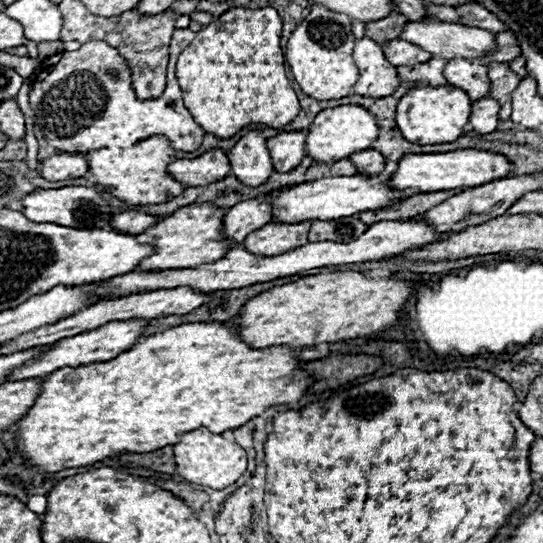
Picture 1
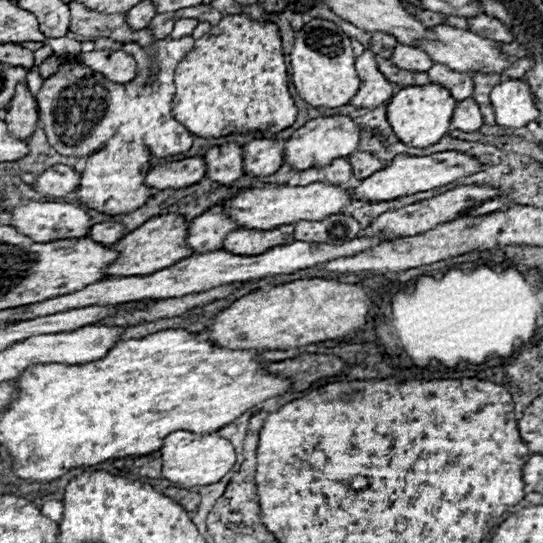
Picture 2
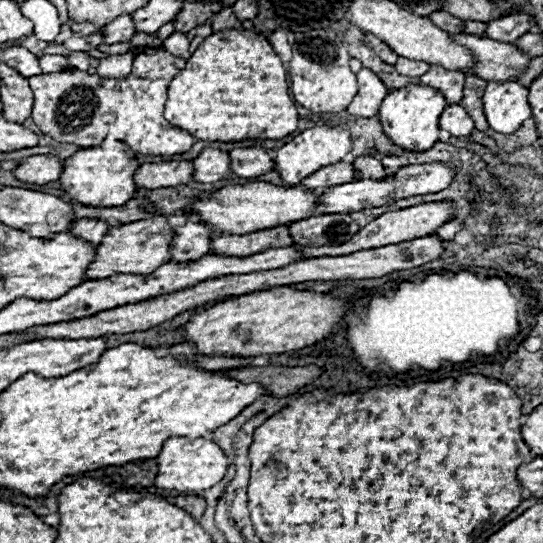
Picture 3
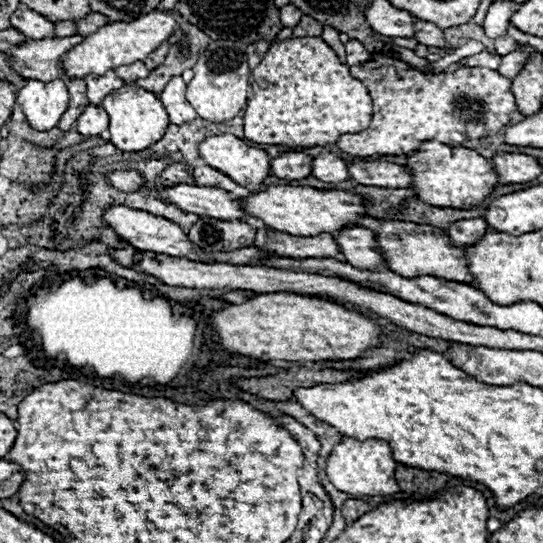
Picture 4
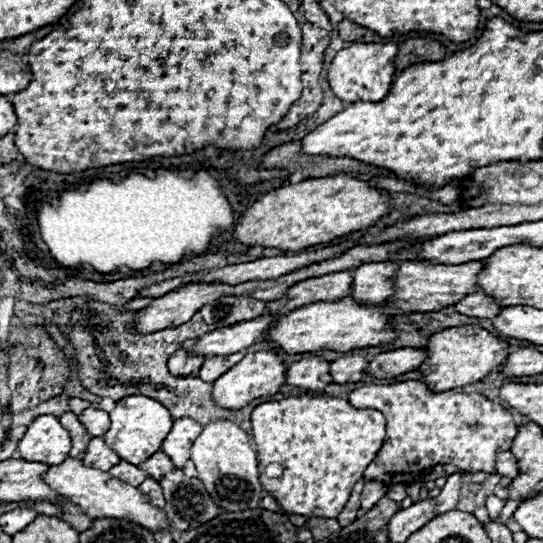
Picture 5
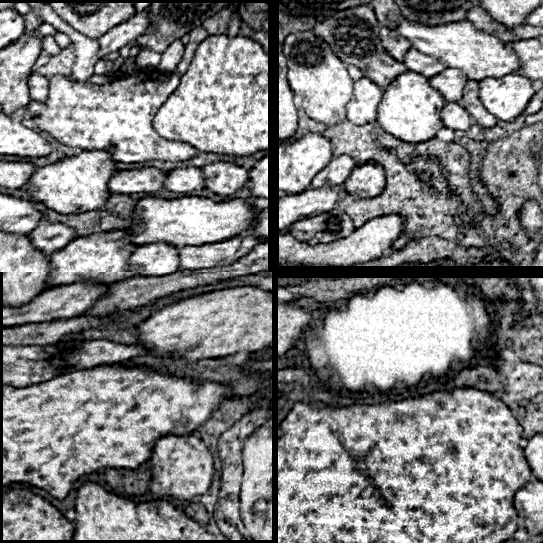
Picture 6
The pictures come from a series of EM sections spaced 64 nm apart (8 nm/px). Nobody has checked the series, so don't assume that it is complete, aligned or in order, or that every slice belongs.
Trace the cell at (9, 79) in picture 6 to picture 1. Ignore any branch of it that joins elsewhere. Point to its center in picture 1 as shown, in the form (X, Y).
(9, 118)

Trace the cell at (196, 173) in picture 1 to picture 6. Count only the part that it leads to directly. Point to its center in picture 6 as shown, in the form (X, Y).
(130, 182)

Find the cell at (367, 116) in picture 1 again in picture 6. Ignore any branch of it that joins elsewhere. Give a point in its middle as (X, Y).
(292, 168)

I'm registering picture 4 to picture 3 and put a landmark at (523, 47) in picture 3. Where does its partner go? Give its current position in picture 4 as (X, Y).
(25, 44)

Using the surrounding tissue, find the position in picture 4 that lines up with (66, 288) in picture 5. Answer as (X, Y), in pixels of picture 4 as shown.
(61, 264)

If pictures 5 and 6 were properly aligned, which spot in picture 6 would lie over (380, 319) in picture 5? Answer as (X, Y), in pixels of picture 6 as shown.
(159, 223)

